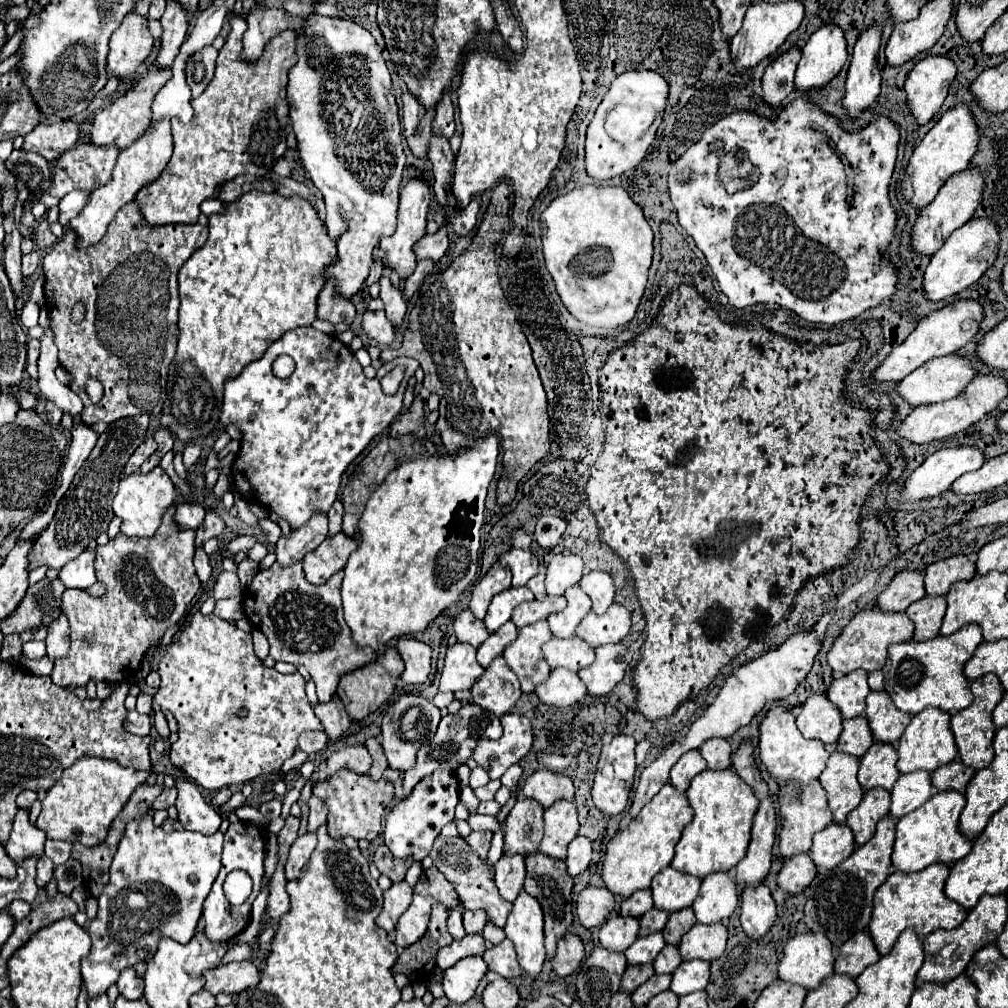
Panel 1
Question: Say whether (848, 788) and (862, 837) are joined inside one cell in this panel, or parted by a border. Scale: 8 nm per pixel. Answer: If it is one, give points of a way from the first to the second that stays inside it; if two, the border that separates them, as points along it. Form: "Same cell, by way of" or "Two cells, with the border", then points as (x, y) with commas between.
Two cells, with the border (846, 823), (849, 813), (861, 803), (864, 792)

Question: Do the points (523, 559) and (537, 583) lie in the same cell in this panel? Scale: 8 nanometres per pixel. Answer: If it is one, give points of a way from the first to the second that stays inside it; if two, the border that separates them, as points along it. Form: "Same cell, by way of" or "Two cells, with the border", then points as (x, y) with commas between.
Two cells, with the border (527, 586), (529, 579), (532, 579), (538, 573), (539, 562), (538, 557), (536, 556), (536, 554), (534, 554), (534, 552)

